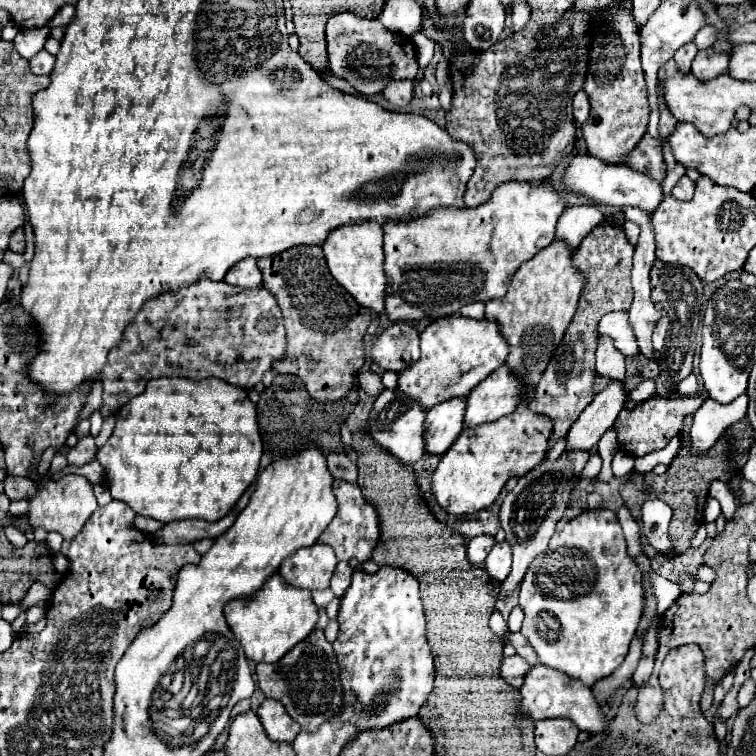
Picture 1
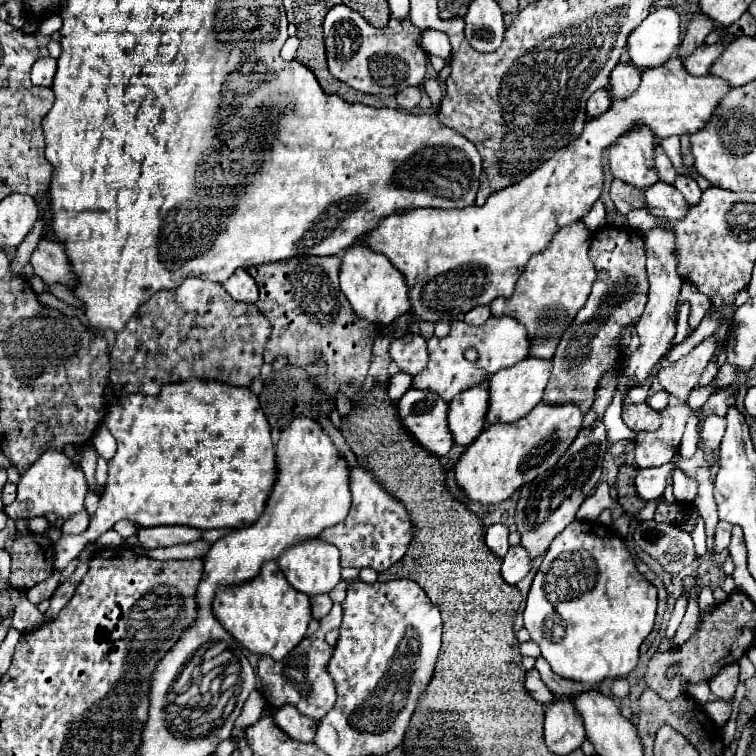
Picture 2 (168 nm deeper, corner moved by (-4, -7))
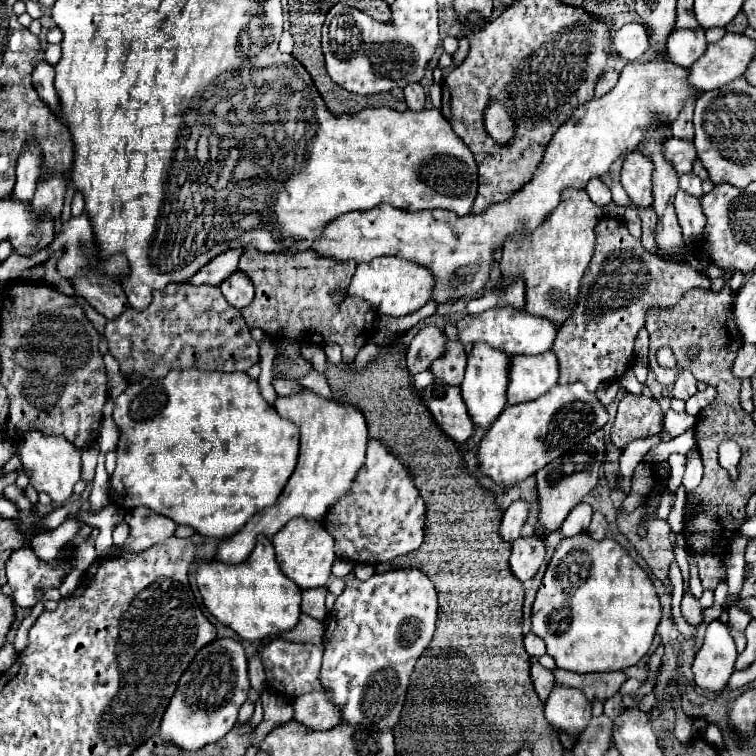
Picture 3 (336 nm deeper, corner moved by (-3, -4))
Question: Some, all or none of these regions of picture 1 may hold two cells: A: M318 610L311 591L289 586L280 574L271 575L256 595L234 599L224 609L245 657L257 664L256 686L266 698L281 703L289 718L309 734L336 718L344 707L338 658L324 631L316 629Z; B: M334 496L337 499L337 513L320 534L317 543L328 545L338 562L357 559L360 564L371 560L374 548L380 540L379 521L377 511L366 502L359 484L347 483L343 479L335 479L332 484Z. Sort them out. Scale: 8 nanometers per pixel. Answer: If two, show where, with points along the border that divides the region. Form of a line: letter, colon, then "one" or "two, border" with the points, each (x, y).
A: two, border (315, 628), (275, 662), (259, 662), (257, 664)
B: one

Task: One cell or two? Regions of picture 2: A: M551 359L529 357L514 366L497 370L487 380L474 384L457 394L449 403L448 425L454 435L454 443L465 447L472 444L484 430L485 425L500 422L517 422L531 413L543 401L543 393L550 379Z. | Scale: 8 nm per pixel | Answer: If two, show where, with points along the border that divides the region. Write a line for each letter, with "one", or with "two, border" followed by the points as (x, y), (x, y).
A: two, border (487, 379), (489, 401), (484, 419), (486, 423)

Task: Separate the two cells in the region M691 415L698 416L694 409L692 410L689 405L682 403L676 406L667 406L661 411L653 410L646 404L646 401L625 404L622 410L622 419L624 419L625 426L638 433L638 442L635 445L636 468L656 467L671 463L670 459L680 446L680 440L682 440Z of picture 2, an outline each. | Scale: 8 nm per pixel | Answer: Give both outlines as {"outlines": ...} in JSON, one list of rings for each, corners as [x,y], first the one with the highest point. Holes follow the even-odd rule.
{"outlines":[[[[645,402],[625,404],[622,410],[625,426],[633,432],[652,432],[661,425],[661,414]]],[[[687,404],[667,406],[659,411],[661,425],[652,432],[638,433],[635,445],[635,466],[640,468],[663,466],[680,446],[689,417],[697,415]]]]}

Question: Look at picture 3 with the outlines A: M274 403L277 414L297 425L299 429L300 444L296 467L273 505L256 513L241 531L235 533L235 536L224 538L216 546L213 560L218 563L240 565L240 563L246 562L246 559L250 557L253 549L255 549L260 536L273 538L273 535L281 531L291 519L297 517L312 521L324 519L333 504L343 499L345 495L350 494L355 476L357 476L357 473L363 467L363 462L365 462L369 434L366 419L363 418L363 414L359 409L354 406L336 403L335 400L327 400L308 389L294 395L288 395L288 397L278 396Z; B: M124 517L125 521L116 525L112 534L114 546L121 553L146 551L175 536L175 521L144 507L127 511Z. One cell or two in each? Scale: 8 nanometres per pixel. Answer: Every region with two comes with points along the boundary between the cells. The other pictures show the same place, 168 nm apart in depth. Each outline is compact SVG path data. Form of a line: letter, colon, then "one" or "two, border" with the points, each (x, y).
A: one
B: two, border (124, 521), (129, 527), (129, 534), (120, 549)

